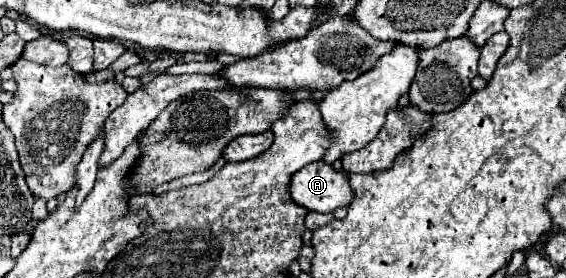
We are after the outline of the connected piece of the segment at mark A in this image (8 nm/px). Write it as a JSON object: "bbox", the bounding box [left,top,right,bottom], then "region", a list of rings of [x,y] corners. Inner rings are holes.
{"bbox":[291,161,353,213],"region":[[[323,161],[309,163],[291,177],[291,197],[307,211],[331,213],[339,207],[347,207],[353,195],[349,175],[335,171]]]}

